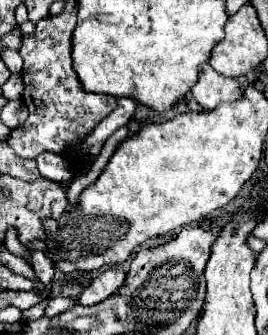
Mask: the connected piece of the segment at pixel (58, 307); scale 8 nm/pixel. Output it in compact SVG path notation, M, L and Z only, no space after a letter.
M56 297L56 299L50 299L50 301L48 301L46 315L48 315L48 317L54 317L56 313L62 313L62 311L66 311L70 305L74 305L74 301L72 301L72 299L60 299L60 297Z

